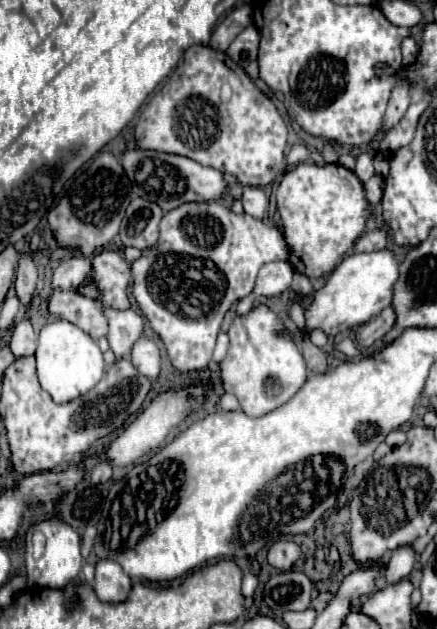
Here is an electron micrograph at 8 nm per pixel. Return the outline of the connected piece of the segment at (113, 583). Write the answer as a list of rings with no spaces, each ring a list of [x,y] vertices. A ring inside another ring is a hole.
[[[99,560],[95,566],[95,594],[101,602],[119,604],[129,598],[131,578],[113,560]]]

